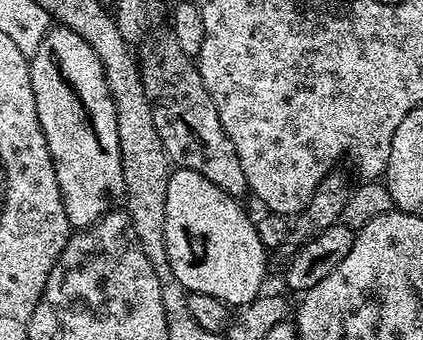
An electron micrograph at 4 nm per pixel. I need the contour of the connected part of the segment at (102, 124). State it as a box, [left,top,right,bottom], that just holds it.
[48,24,121,161]

